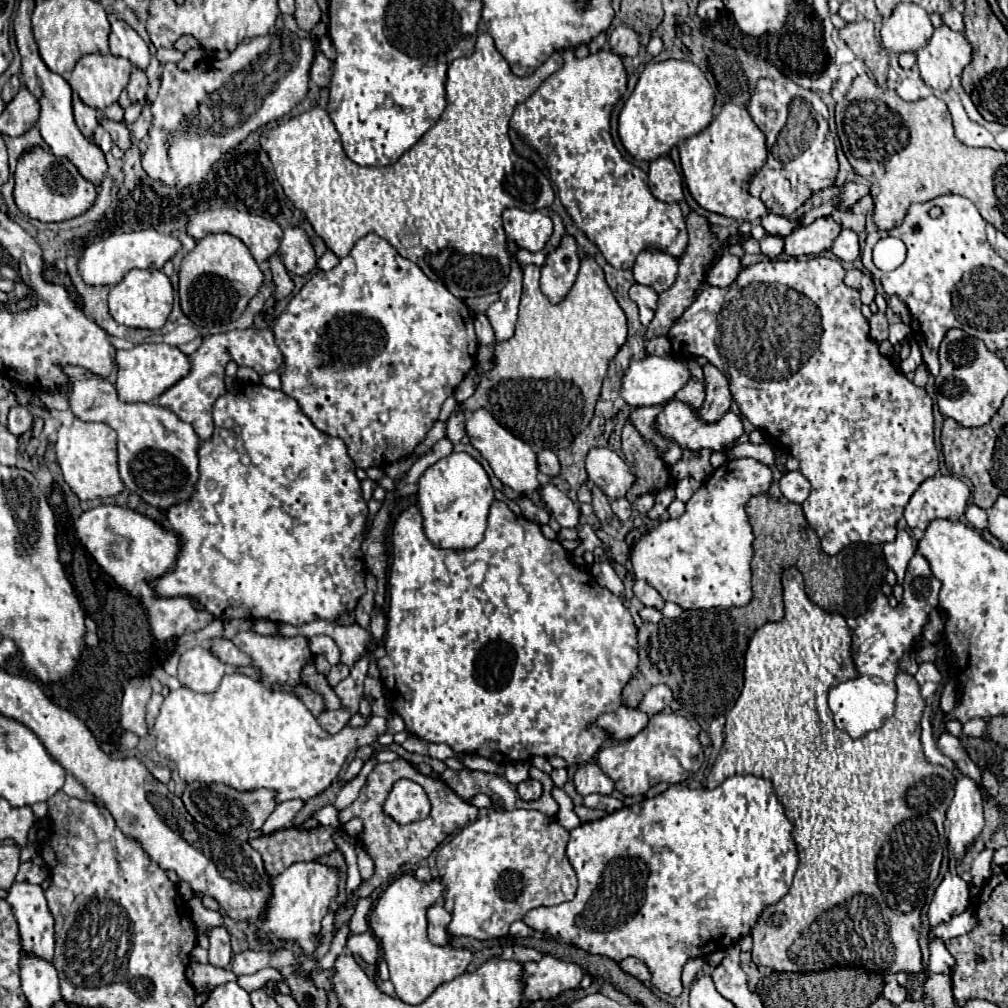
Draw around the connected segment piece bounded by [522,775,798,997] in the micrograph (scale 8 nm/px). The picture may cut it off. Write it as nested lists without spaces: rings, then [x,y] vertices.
[[[734,775],[716,789],[670,785],[652,799],[574,827],[566,855],[578,875],[576,897],[554,907],[532,909],[522,921],[536,931],[554,935],[556,941],[606,955],[618,963],[626,957],[642,959],[652,971],[652,983],[674,997],[684,989],[680,975],[688,959],[730,947],[750,933],[752,923],[766,905],[780,901],[788,893],[798,865],[790,833],[792,823],[768,779]]]

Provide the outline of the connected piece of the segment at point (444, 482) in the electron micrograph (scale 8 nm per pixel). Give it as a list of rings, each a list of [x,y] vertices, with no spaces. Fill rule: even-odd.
[[[450,453],[440,459],[418,481],[418,505],[424,517],[424,531],[436,547],[468,549],[482,541],[494,489],[484,467],[468,453]]]

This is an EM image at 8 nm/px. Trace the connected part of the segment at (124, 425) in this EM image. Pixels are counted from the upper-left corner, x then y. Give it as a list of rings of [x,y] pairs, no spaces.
[[[60,365],[62,373],[66,375],[66,389],[62,391],[64,397],[68,399],[70,411],[82,419],[82,421],[100,421],[110,425],[118,433],[118,465],[120,465],[120,479],[122,483],[138,493],[146,503],[158,507],[158,509],[168,509],[180,501],[190,499],[194,491],[194,483],[198,479],[198,435],[194,433],[192,425],[184,423],[178,419],[170,409],[154,405],[154,403],[124,403],[118,399],[116,387],[106,381],[104,377],[96,373],[88,373],[82,367],[76,365]]]

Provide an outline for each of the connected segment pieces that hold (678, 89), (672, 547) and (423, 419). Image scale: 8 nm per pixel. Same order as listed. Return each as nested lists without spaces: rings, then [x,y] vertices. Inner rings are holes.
[[[668,59],[646,65],[618,119],[618,135],[624,149],[638,161],[654,161],[682,139],[698,135],[712,121],[714,89],[704,73],[690,61]]]
[[[734,459],[718,467],[710,479],[690,497],[686,513],[678,519],[658,521],[658,525],[646,531],[632,547],[632,577],[646,581],[654,587],[666,603],[676,603],[682,609],[712,609],[712,607],[742,607],[752,601],[750,587],[750,561],[754,533],[744,511],[744,505],[752,495],[766,493],[772,481],[772,471],[756,459]]]
[[[374,233],[362,237],[354,245],[350,255],[340,259],[340,263],[334,269],[316,271],[310,277],[310,281],[302,287],[302,291],[296,293],[288,301],[288,305],[284,307],[280,317],[276,319],[272,331],[274,331],[274,337],[276,337],[276,343],[278,343],[280,351],[284,355],[284,367],[280,369],[282,391],[288,397],[298,401],[302,413],[314,423],[316,429],[320,429],[328,437],[342,439],[348,447],[350,457],[354,459],[354,463],[360,469],[370,469],[370,467],[386,469],[388,465],[400,461],[402,457],[410,457],[414,453],[414,449],[420,445],[420,441],[426,439],[426,433],[436,423],[442,403],[456,391],[456,387],[464,381],[468,371],[474,367],[474,349],[478,349],[478,339],[476,339],[476,333],[474,333],[474,315],[464,305],[464,301],[456,299],[442,283],[436,283],[436,281],[428,279],[416,263],[400,257],[398,251],[386,239],[382,239]]]

